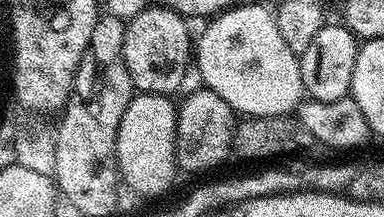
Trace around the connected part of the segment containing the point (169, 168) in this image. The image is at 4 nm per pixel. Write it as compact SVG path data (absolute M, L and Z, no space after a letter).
M139 93L132 96L117 135L117 159L122 184L143 197L159 197L171 189L175 181L175 118L177 105L161 93Z

